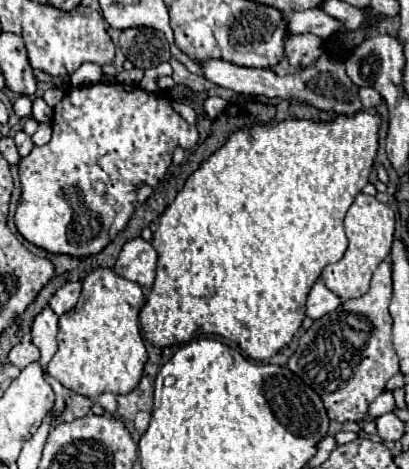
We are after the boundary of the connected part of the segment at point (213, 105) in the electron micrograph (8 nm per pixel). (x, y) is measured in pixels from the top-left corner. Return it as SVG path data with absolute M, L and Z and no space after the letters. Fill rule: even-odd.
M208 97L204 102L204 110L211 119L217 118L228 106L228 102L220 97Z

